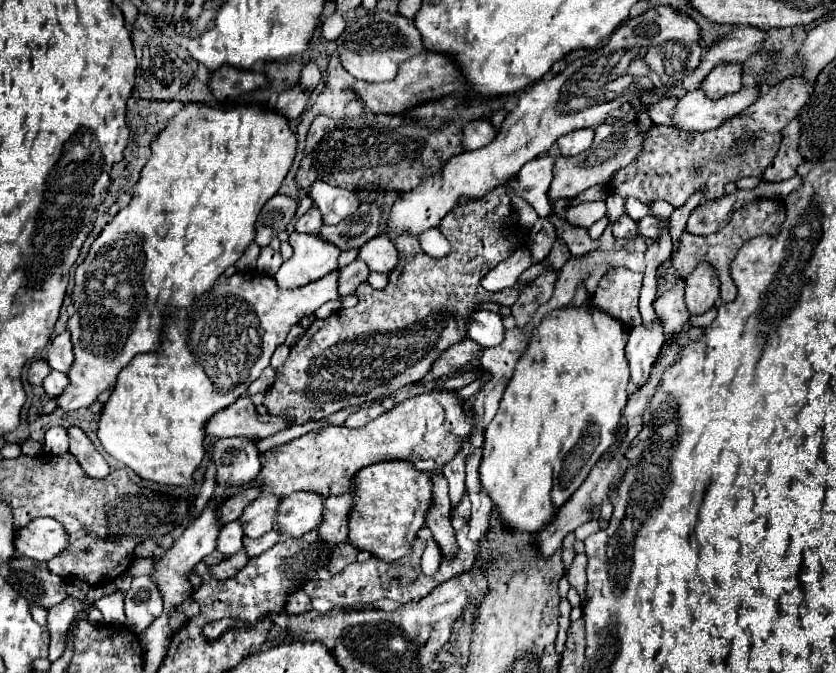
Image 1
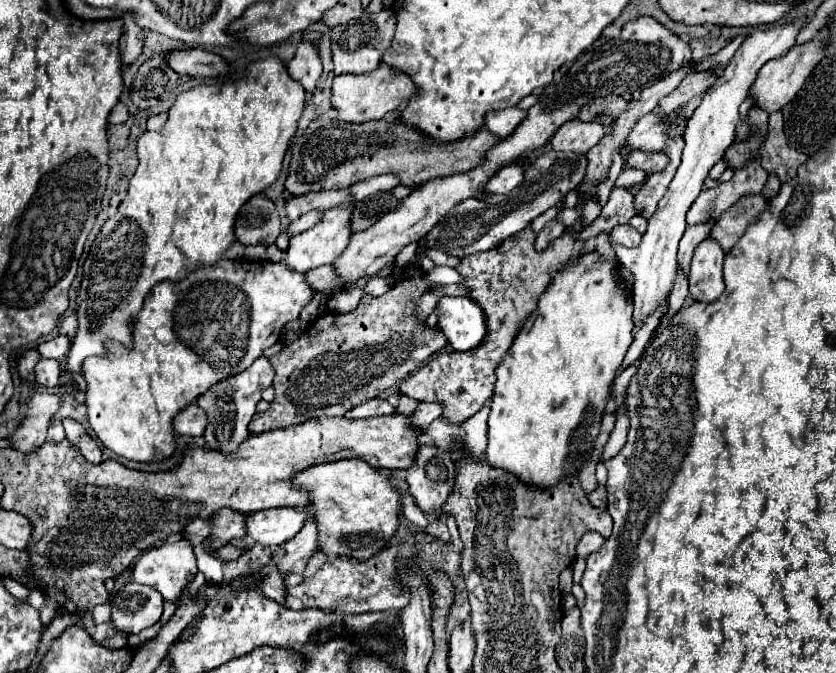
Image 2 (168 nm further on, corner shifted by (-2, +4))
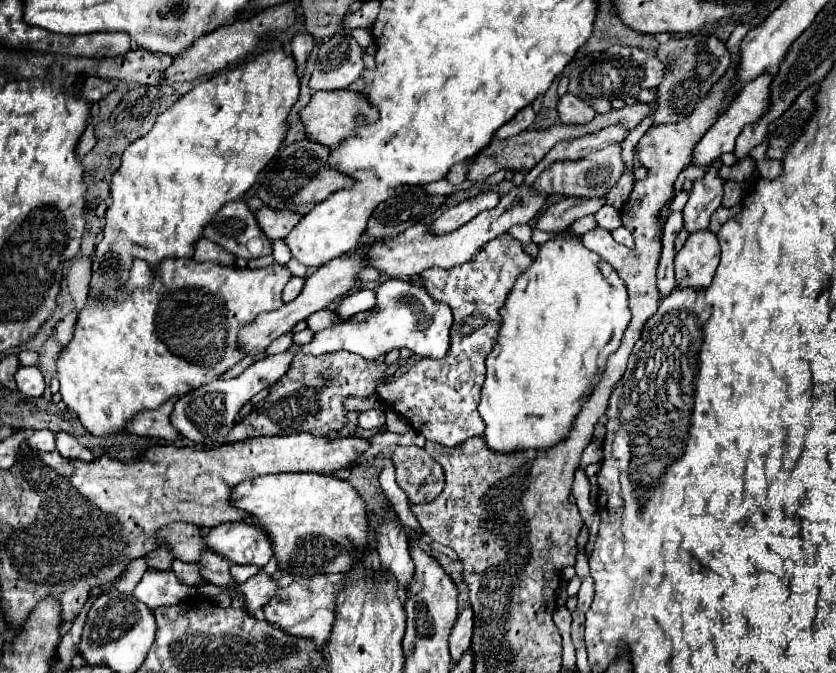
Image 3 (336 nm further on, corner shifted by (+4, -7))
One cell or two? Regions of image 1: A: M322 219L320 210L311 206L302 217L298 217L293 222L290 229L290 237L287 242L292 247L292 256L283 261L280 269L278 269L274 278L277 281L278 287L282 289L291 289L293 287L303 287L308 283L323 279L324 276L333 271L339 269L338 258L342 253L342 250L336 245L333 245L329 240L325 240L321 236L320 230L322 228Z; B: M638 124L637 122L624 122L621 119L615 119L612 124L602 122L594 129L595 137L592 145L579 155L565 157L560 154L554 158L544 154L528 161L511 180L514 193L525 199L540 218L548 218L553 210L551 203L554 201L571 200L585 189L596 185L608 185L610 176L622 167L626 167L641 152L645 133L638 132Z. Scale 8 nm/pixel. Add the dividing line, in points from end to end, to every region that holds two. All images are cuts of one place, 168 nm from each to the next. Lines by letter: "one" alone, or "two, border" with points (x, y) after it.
A: two, border (291, 229), (298, 233), (318, 234)
B: two, border (555, 158), (551, 167), (552, 176), (546, 189), (546, 197), (550, 203)

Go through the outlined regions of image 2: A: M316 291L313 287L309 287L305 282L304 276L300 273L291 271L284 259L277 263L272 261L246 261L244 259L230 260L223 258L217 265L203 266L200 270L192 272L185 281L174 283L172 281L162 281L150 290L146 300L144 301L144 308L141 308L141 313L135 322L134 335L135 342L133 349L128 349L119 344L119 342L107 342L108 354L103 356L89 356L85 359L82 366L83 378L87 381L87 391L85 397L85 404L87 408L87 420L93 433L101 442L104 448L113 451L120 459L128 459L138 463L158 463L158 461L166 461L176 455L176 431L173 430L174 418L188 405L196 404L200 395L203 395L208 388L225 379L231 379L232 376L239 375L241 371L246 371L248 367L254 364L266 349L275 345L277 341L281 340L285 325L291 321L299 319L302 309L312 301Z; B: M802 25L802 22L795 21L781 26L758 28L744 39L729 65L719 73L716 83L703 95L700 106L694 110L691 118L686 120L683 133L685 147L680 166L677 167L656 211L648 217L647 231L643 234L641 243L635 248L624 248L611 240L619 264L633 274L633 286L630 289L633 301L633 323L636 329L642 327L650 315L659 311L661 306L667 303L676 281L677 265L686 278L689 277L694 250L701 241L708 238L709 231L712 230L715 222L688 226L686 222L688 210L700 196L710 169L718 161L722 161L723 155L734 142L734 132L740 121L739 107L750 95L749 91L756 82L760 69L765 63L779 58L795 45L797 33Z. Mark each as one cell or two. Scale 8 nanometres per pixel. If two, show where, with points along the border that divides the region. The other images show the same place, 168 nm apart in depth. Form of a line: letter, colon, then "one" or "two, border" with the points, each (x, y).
A: one
B: two, border (689, 226), (685, 229), (678, 242), (676, 249), (677, 264)

